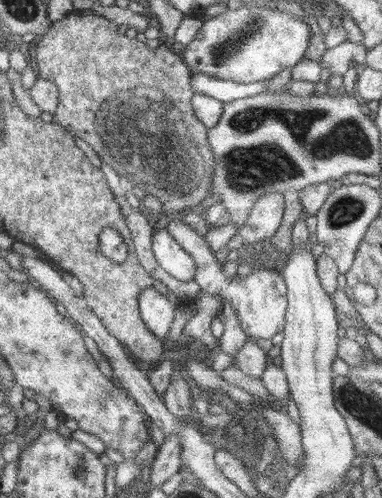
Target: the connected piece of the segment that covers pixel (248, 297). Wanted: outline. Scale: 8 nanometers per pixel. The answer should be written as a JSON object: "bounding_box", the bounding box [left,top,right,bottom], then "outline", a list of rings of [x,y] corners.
{"bounding_box":[164,216,287,340],"outline":[[[178,216],[164,217],[164,228],[168,233],[192,256],[197,270],[194,281],[201,287],[202,292],[220,297],[236,308],[240,326],[251,340],[266,339],[272,340],[274,335],[281,333],[285,327],[287,301],[287,285],[279,271],[270,266],[262,266],[259,272],[252,273],[249,277],[227,278],[222,266],[216,260],[223,253],[216,254],[210,250],[207,239],[198,235],[195,229],[186,225]]]}

